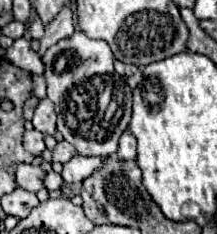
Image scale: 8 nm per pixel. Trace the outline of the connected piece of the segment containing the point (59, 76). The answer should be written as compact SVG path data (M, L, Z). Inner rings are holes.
M75 31L71 37L49 47L41 59L45 63L43 77L47 79L47 97L55 103L57 131L63 135L63 139L75 145L79 155L109 157L117 153L119 135L123 135L131 121L131 89L123 77L115 75L115 57L109 45L101 39L89 39L83 31ZM105 87L111 87L113 91L117 111L97 117L97 99Z

